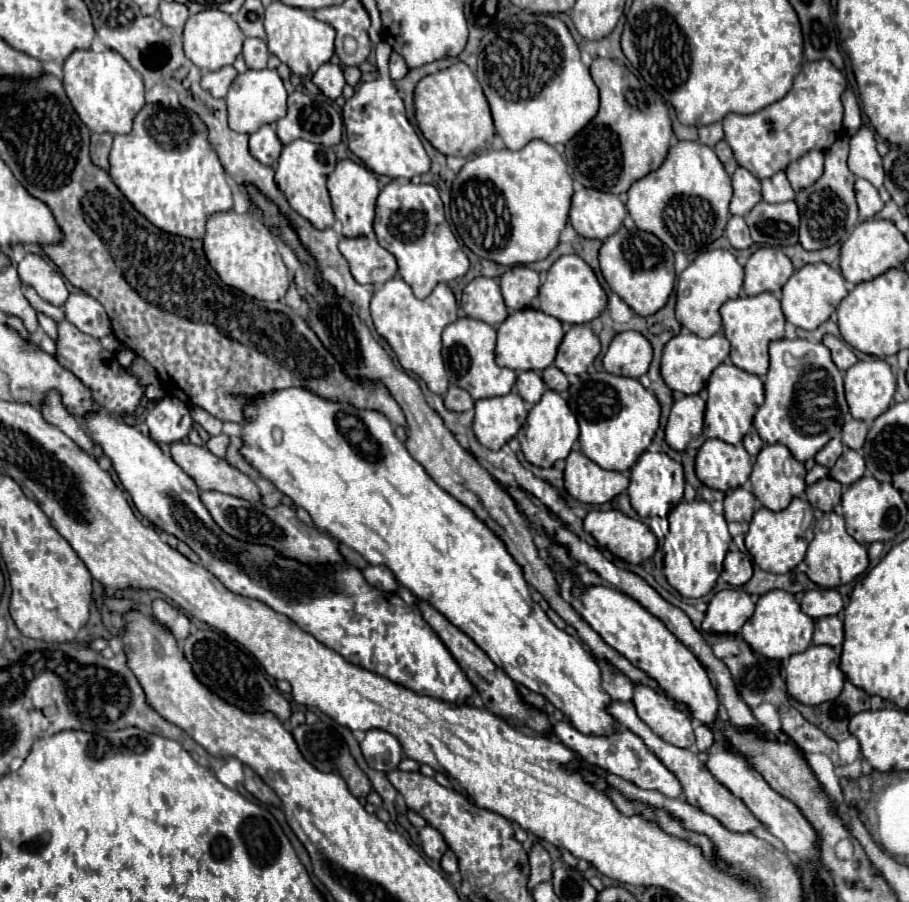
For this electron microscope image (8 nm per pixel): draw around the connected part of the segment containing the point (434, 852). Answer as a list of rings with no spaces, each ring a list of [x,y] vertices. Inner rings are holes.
[[[424,826],[420,830],[420,840],[422,840],[422,850],[428,858],[434,858],[434,860],[440,860],[442,858],[442,852],[446,852],[446,842],[442,838],[442,834],[432,828],[432,826]]]

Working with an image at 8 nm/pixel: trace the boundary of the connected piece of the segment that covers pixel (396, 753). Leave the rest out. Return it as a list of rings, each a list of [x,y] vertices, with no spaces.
[[[368,730],[364,740],[360,742],[360,750],[366,764],[378,772],[398,768],[402,758],[402,746],[398,738],[384,730]]]

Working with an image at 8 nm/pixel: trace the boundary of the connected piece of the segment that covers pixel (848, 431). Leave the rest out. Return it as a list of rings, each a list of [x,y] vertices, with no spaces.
[[[852,420],[848,424],[844,424],[844,430],[842,430],[842,444],[860,452],[862,450],[862,444],[866,440],[866,434],[868,434],[868,426],[862,422],[862,420]]]

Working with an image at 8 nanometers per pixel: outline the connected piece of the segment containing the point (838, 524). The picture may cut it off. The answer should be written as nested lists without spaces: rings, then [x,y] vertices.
[[[828,512],[816,520],[814,526],[814,540],[808,544],[806,552],[806,574],[812,582],[822,588],[836,588],[842,584],[852,582],[868,568],[868,550],[864,544],[858,544],[844,528],[844,518],[836,512]]]

